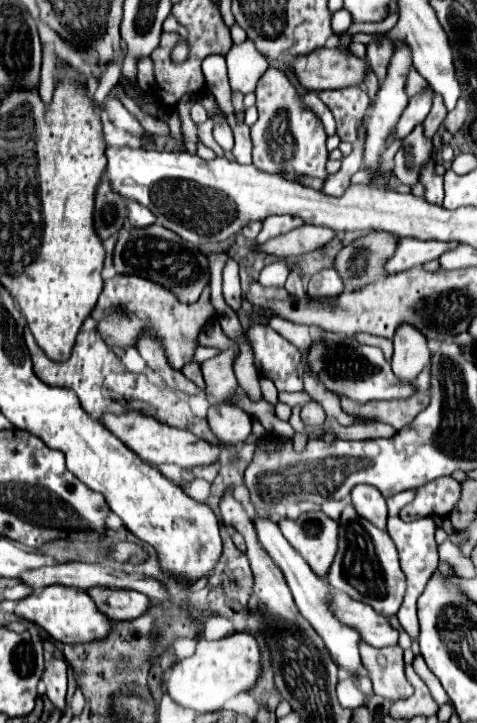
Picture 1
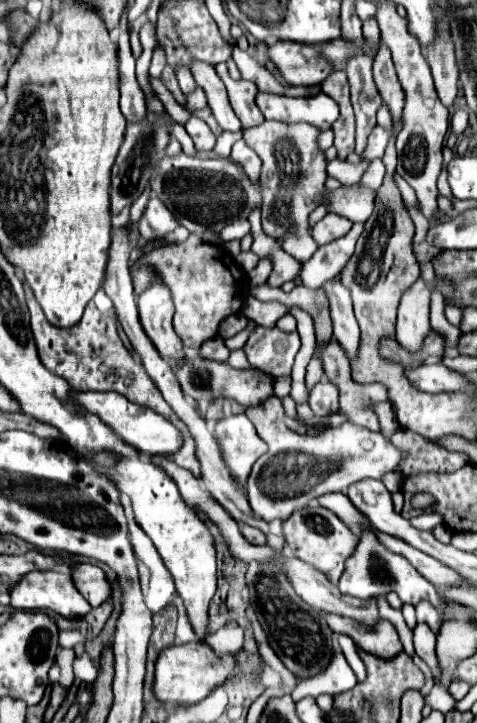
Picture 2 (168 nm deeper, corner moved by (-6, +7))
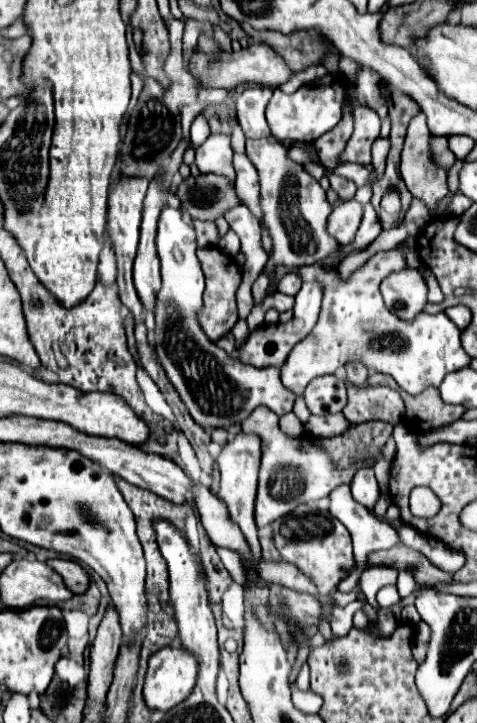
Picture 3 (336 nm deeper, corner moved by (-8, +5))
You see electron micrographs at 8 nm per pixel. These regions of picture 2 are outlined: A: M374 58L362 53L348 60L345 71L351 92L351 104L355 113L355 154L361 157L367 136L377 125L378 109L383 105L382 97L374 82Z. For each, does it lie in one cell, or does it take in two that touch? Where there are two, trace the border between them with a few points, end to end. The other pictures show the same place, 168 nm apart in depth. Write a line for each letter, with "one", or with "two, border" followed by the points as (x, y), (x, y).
A: one

